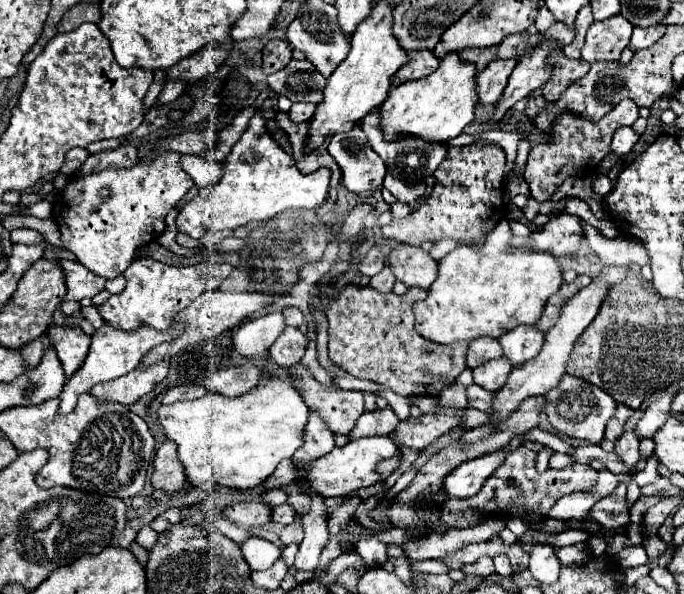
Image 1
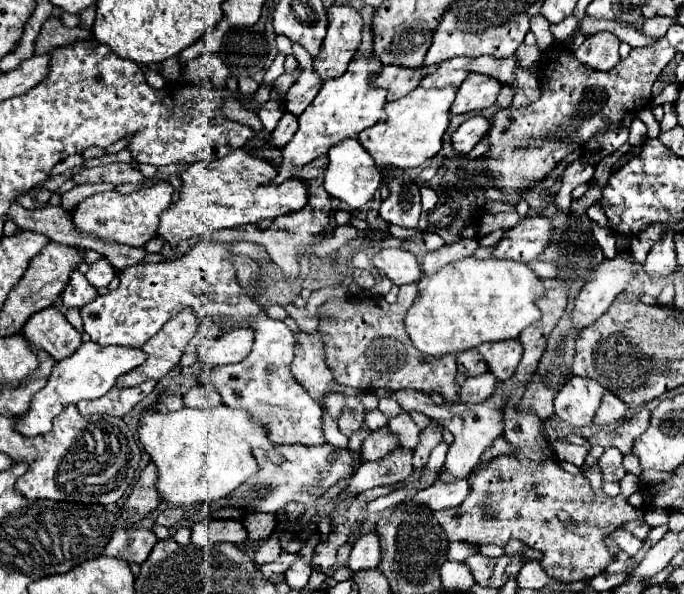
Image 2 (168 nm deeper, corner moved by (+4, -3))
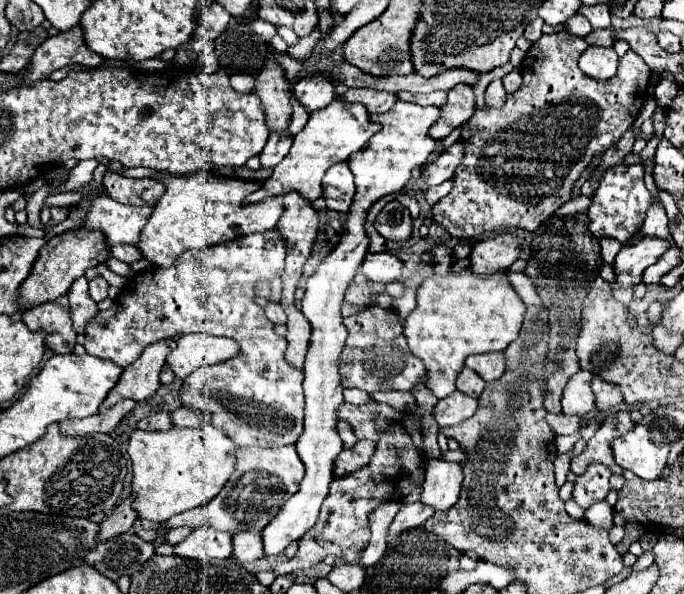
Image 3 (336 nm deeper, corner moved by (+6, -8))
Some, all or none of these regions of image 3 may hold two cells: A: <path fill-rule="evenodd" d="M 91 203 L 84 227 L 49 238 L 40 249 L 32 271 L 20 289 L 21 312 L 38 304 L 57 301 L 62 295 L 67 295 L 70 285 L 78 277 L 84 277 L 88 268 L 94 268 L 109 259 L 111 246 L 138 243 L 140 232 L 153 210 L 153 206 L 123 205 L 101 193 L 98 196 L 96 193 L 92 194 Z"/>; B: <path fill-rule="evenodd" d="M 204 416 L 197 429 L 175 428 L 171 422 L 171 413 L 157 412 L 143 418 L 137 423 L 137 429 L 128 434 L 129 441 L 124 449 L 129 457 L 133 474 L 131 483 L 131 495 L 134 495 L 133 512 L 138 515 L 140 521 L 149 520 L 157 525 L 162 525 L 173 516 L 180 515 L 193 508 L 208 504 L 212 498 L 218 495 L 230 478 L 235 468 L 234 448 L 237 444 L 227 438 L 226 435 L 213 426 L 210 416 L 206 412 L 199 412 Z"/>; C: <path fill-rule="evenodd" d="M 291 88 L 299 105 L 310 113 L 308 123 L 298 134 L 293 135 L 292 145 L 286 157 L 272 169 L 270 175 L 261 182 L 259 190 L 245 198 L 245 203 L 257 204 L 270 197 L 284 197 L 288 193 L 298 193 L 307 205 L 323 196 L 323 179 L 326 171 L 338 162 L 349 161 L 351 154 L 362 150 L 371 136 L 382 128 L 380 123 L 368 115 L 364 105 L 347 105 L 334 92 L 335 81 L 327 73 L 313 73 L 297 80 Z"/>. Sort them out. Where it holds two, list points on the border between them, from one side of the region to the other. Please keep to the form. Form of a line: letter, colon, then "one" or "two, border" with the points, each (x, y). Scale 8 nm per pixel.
A: two, border (84, 226), (97, 228), (103, 234), (109, 247)
B: two, border (172, 424), (164, 430), (137, 429)
C: two, border (337, 96), (324, 108), (315, 109), (310, 113)

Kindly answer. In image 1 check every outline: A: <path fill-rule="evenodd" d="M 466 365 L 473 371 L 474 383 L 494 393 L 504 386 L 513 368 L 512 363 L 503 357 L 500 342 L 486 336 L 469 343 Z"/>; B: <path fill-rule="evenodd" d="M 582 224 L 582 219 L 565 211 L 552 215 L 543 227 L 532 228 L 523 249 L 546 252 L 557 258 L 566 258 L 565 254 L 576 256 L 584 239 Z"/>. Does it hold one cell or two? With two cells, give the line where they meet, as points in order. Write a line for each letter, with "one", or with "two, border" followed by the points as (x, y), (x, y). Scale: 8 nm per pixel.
A: two, border (502, 357), (485, 361), (472, 370)
B: one

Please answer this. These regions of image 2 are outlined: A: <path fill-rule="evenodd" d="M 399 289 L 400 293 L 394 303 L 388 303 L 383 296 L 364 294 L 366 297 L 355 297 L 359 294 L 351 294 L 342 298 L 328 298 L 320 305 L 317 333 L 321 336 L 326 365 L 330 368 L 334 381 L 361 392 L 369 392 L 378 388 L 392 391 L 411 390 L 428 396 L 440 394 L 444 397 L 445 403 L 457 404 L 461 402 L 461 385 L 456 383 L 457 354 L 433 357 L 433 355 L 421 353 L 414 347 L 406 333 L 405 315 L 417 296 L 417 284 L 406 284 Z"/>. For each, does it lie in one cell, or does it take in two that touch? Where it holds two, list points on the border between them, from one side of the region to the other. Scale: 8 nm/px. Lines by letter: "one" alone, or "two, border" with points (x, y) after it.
A: one

